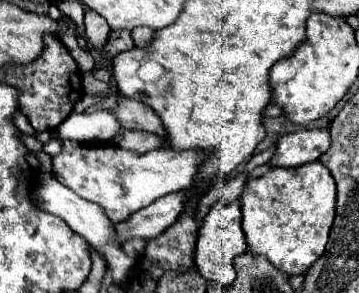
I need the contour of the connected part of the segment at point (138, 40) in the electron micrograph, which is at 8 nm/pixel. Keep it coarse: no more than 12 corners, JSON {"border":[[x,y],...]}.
{"border":[[136,27],[132,39],[138,47],[152,39],[152,29]]}

